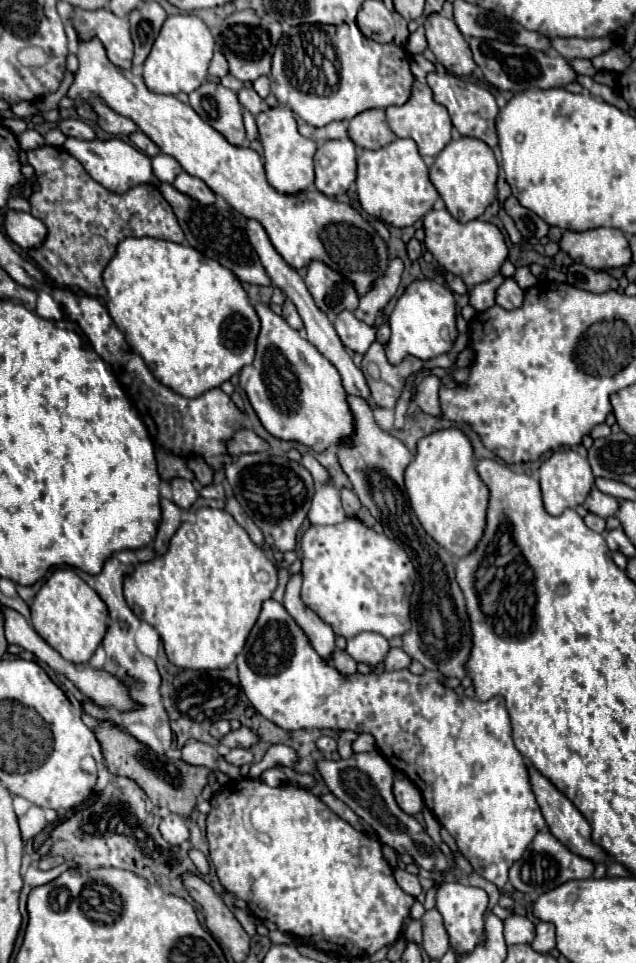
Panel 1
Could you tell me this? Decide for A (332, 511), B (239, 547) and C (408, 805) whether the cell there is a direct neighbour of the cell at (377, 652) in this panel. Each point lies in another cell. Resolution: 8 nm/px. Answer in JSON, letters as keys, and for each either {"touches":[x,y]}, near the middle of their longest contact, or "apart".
{"A":"apart","B":"apart","C":"apart"}

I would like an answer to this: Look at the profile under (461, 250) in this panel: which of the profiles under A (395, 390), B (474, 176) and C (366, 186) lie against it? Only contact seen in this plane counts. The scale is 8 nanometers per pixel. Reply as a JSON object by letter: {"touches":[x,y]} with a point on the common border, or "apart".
{"A":"apart","B":{"touches":[458,220]},"C":{"touches":[425,214]}}

